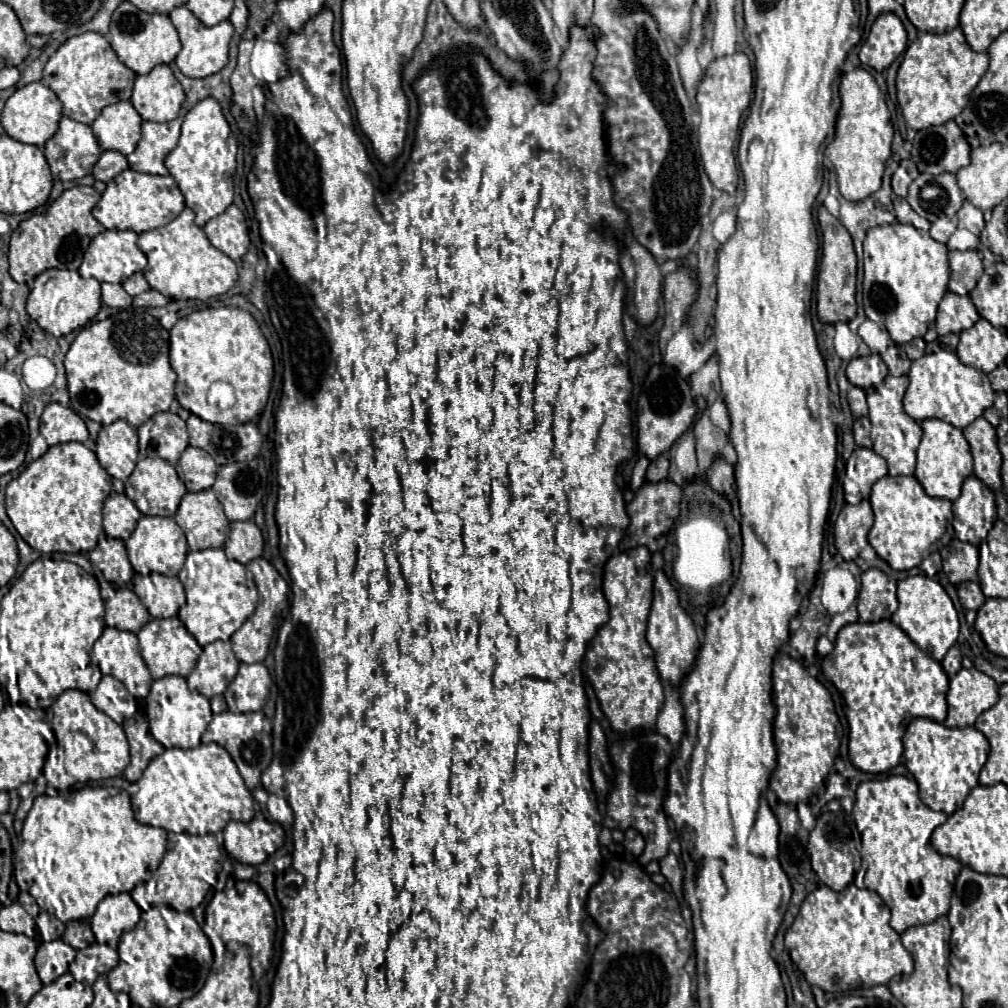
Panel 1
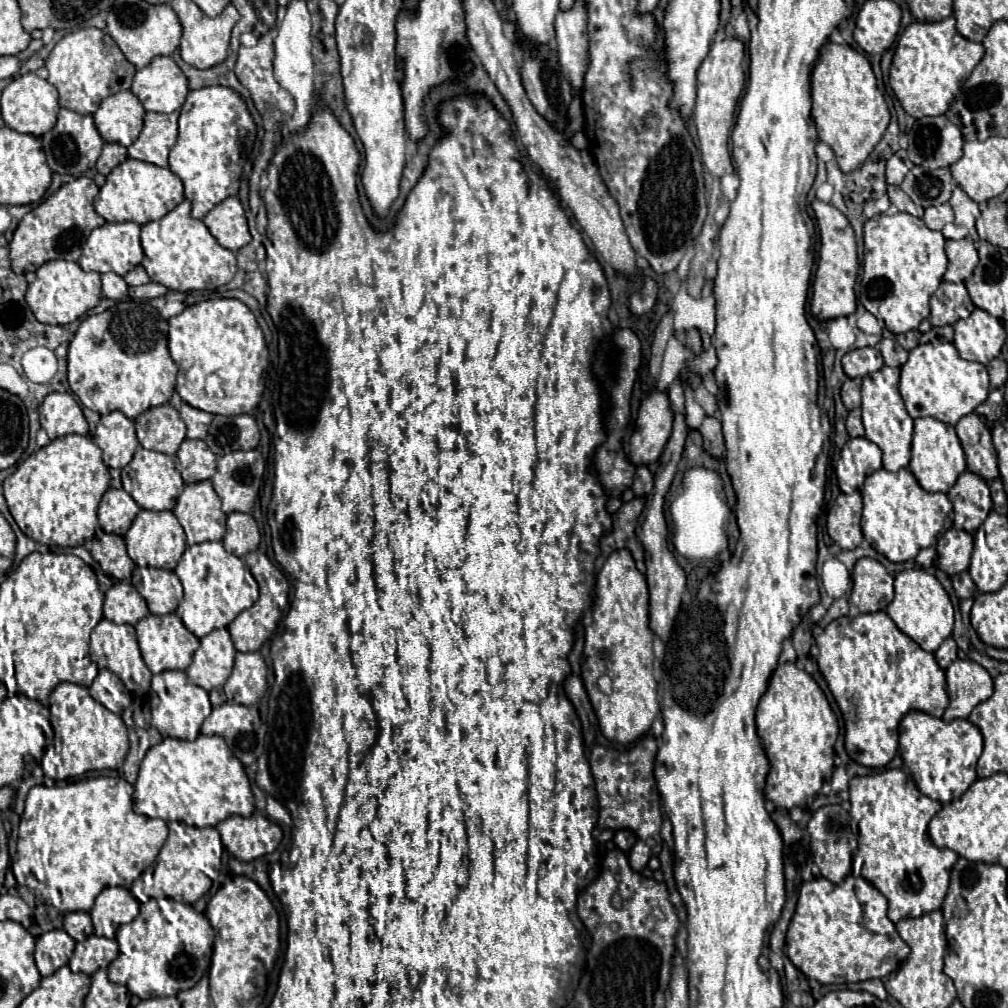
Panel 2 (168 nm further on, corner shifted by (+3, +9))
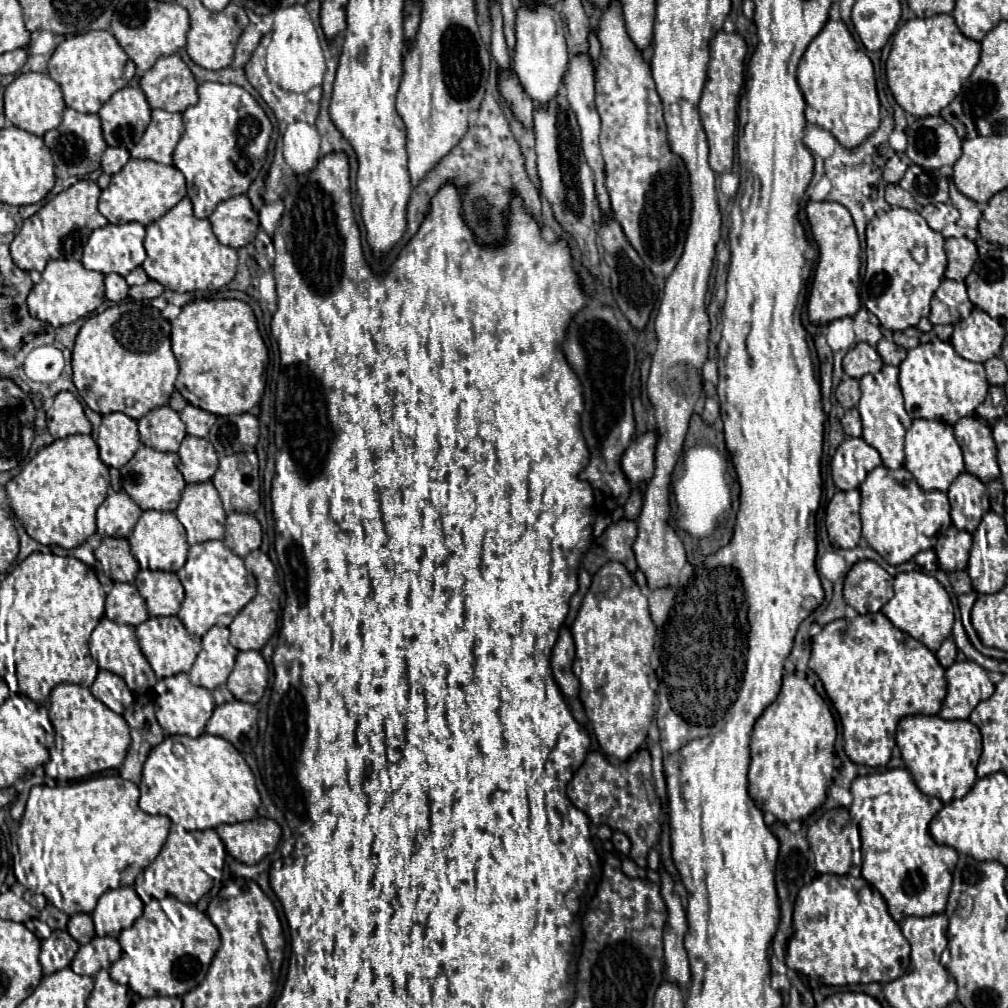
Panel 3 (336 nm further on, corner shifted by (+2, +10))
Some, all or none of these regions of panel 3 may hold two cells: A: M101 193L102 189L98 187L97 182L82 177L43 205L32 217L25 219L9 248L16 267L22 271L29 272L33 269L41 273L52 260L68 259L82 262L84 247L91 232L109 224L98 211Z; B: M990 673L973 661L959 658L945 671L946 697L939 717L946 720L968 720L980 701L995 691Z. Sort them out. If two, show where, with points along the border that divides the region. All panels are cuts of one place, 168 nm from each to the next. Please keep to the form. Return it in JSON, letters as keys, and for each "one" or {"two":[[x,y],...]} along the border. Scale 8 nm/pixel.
{"A":"one","B":"one"}

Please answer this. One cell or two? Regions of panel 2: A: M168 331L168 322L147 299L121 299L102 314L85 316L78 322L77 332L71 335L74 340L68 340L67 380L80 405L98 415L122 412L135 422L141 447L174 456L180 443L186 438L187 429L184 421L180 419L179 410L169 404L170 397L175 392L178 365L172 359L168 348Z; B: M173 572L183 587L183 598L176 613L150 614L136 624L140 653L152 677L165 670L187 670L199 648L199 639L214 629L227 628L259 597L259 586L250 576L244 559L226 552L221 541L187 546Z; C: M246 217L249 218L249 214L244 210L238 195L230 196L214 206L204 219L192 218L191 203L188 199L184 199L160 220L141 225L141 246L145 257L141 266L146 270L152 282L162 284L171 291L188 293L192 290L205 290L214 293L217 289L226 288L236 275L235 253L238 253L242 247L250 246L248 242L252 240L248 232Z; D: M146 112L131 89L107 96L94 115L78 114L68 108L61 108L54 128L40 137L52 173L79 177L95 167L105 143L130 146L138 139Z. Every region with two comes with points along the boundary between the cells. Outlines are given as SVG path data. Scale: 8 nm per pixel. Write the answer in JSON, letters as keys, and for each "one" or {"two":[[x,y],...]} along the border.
{"A":{"two":[[168,403],[161,403],[150,407],[142,411],[134,420]]},"B":{"two":[[176,613],[181,622],[198,639]]},"C":{"two":[[202,219],[201,221],[211,235],[223,247],[227,247],[234,253]]},"D":{"two":[[93,115],[95,128],[105,142]]}}

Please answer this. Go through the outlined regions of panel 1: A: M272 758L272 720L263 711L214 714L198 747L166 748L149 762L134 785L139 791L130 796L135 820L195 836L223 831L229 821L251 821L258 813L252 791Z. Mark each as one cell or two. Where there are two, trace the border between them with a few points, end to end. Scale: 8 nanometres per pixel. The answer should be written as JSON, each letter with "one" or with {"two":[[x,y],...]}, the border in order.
{"A":{"two":[[201,743],[216,742],[230,756],[237,767],[244,785],[251,792]]}}

